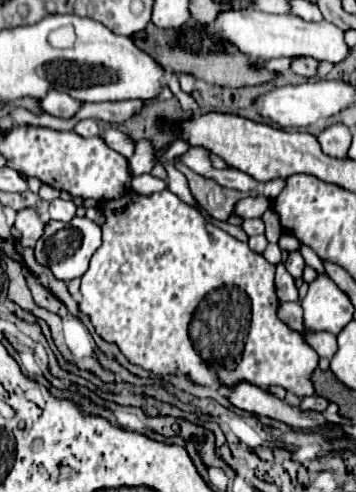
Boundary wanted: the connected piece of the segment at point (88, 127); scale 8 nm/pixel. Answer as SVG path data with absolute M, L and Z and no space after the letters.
M83 119L75 125L75 133L79 133L81 137L95 137L99 135L99 127L95 119Z

